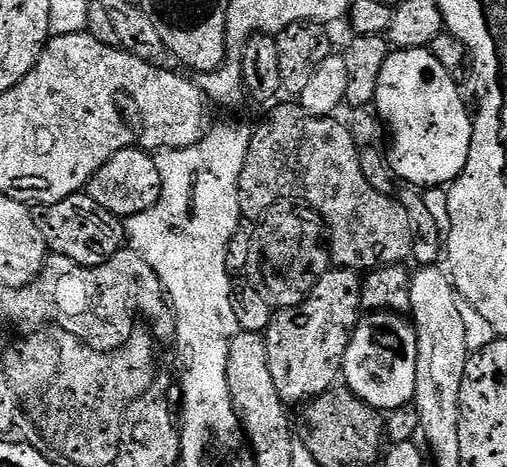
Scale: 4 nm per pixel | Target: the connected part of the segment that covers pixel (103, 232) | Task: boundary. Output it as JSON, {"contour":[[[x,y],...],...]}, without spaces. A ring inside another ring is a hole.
{"contour":[[[88,192],[69,193],[54,205],[36,210],[35,216],[39,231],[45,237],[45,244],[54,254],[74,259],[104,259],[122,248],[123,237],[119,225],[113,222],[114,214],[95,203]]]}

